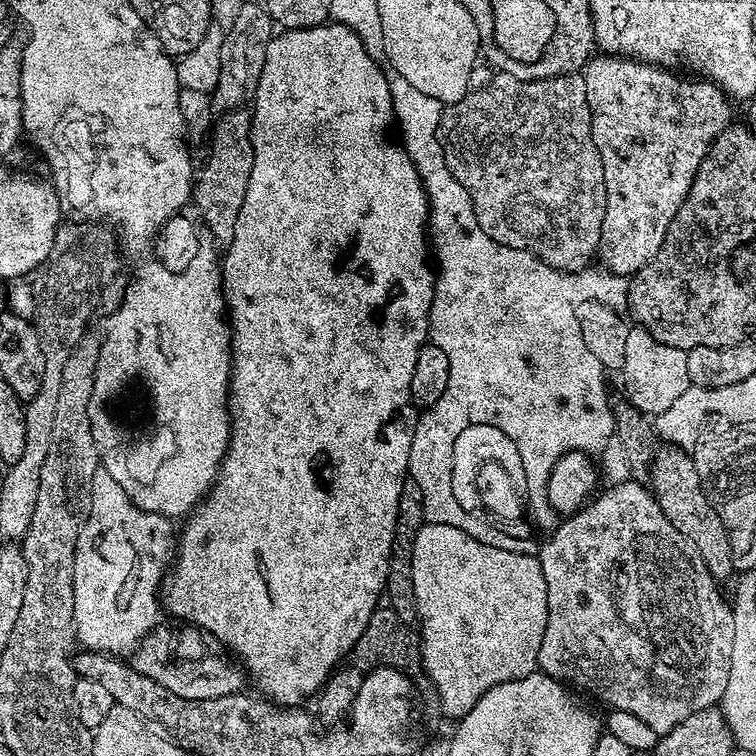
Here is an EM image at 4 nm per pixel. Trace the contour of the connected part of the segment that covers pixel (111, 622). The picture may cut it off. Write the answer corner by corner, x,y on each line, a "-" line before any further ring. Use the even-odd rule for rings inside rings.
101,466
96,472
96,477
92,483
92,507
89,511
87,521
83,528
80,529
80,537
77,539
76,557
74,558
74,576
73,576
73,622
76,626
77,641
89,652
100,652
113,656
115,658
128,658
135,653
151,632
157,631
162,613
162,581
169,571
170,565
174,560
174,528
172,532
173,521
166,516
160,516
156,512
143,512
136,507
133,500
128,497
126,490
118,486
118,482
112,476
107,467

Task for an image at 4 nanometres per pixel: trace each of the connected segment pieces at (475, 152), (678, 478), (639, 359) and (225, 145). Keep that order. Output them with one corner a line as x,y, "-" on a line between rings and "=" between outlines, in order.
497,71
485,88
469,91
457,104
449,104
440,117
440,142
444,145
444,157
450,174
470,194
478,226
502,246
528,252
560,272
583,272
593,263
600,247
602,218
606,218
606,178
602,158
594,146
592,137
592,111
586,102
586,86
583,75
547,77
544,80
520,80
508,73
=
664,446
657,451
652,460
650,491
656,497
662,514
698,550
702,562
706,562
706,570
718,582
724,582
728,575
733,575
730,542
726,534
726,526
722,526
722,518
712,509
712,503
704,493
702,482
698,478
698,470
694,466
691,455
683,448
=
640,325
629,327
626,338
626,355
620,369
624,384
625,399
647,416
662,413
692,386
689,370
686,367
687,351
668,347
658,342
=
233,110
221,115
212,129
211,144
212,157
201,172
199,169
191,199
200,203
200,208
204,211
202,224
210,233
211,239
230,242
234,238
238,212
242,210
242,198
246,198
246,188
250,186
250,170
254,170
256,165
251,115
244,110

